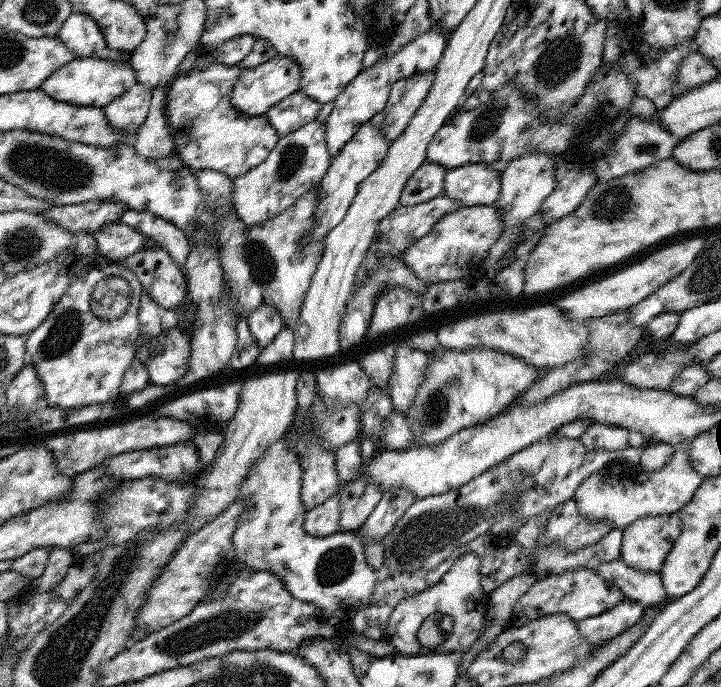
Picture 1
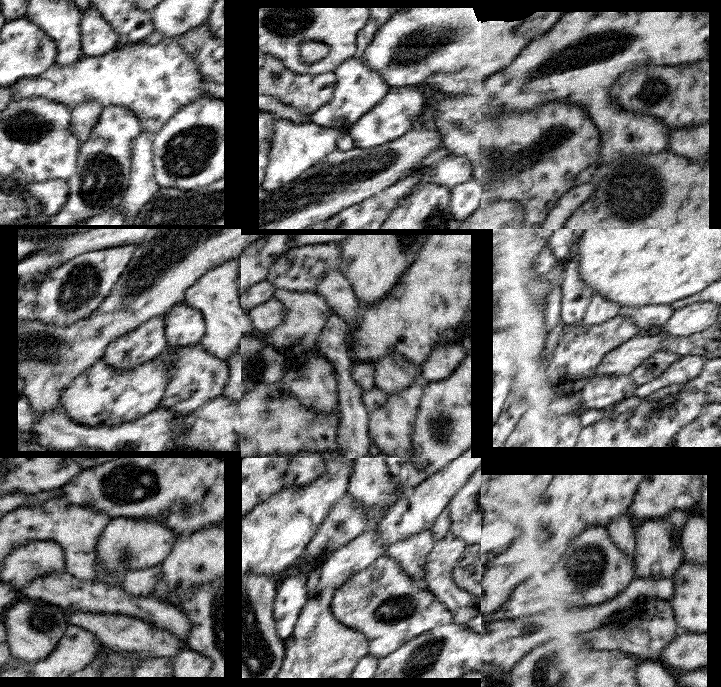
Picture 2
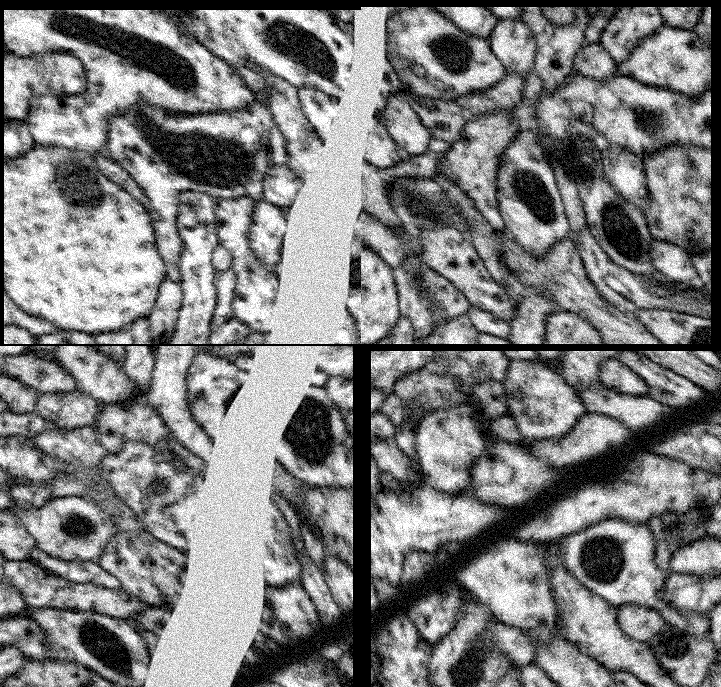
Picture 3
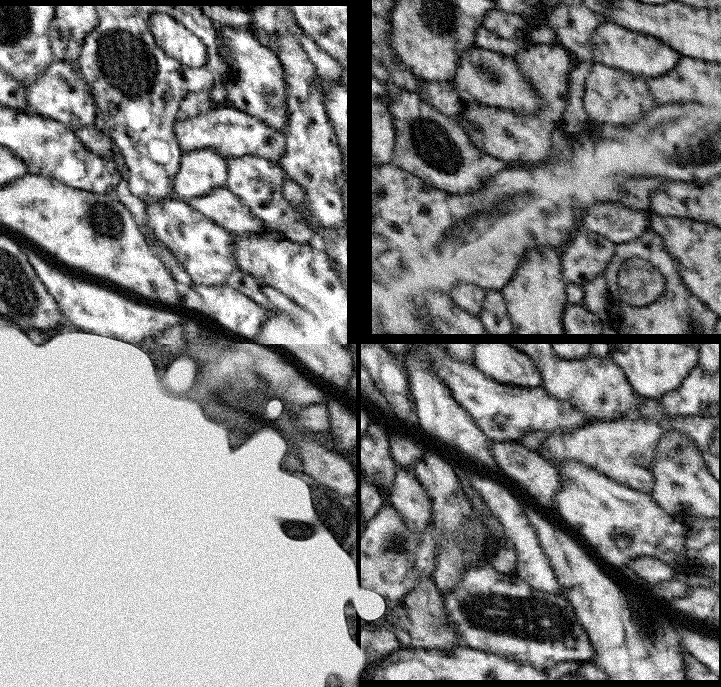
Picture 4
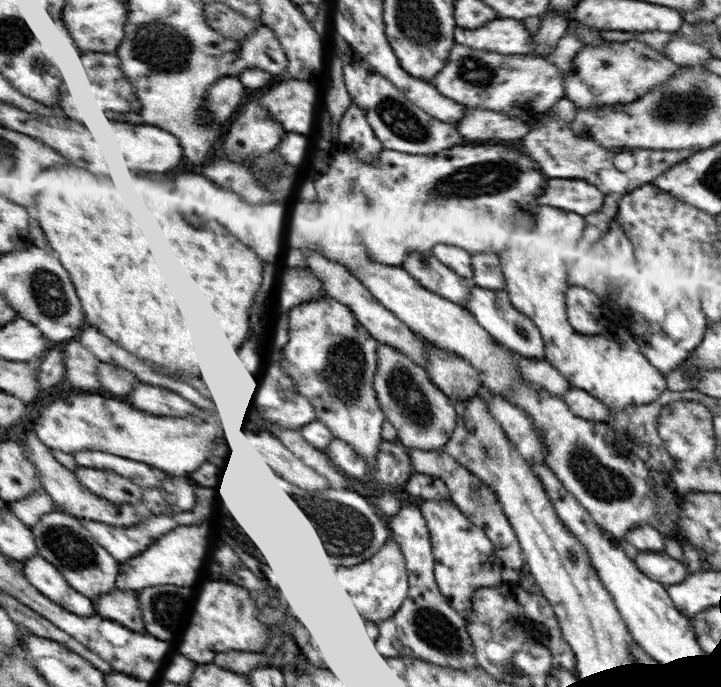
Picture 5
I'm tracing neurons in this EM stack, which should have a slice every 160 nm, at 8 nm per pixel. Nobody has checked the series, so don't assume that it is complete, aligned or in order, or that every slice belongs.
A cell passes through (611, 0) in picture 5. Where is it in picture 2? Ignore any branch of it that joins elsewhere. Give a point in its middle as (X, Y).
(20, 50)

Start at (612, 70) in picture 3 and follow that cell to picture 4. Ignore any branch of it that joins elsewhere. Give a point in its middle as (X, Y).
(612, 97)

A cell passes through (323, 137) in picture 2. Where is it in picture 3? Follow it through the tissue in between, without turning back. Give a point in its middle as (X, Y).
(472, 165)

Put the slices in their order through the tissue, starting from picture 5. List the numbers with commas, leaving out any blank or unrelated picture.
5, 4, 1, 3, 2

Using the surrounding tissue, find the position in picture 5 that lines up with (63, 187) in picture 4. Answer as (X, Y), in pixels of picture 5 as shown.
(90, 175)

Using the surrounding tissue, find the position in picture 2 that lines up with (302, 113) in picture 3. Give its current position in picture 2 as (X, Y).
(425, 104)

